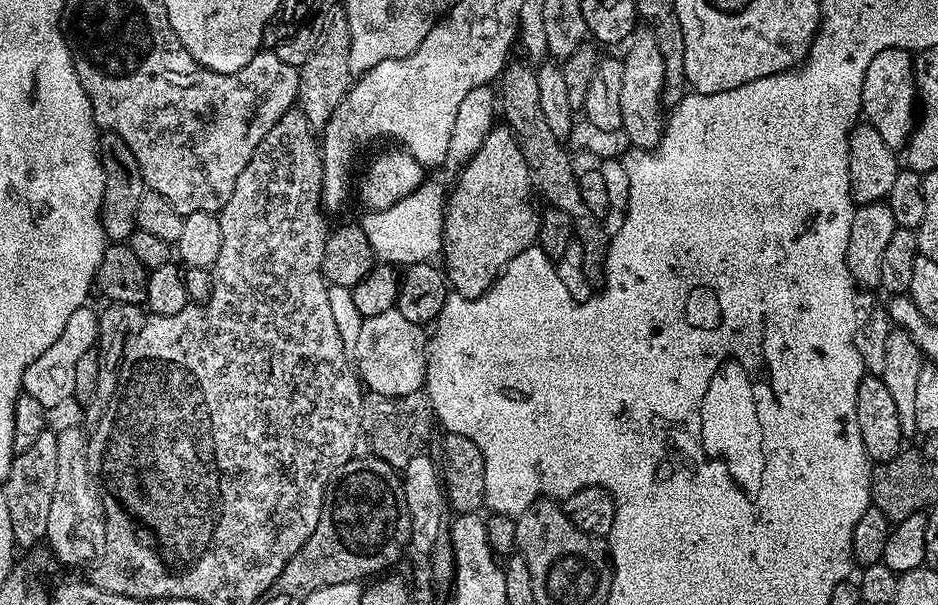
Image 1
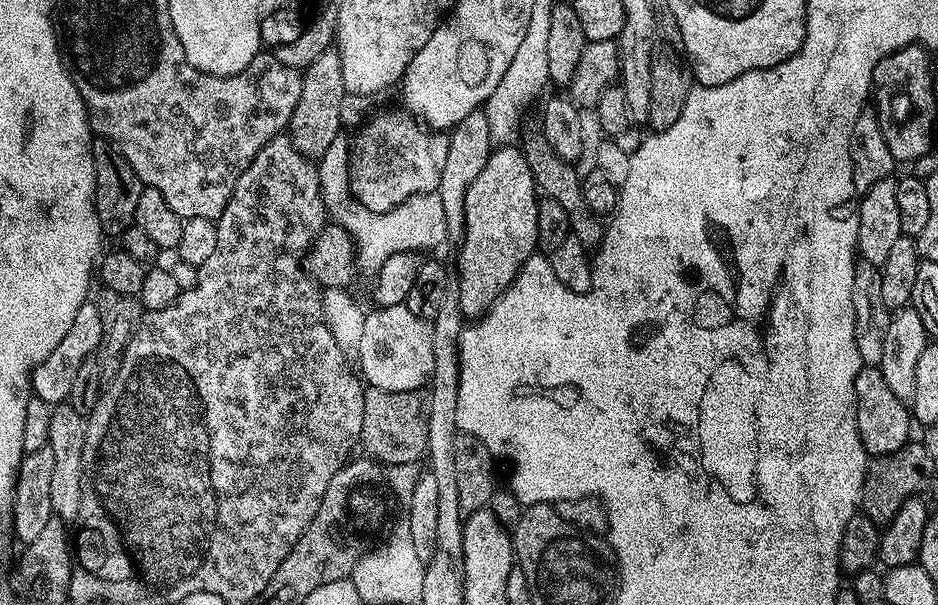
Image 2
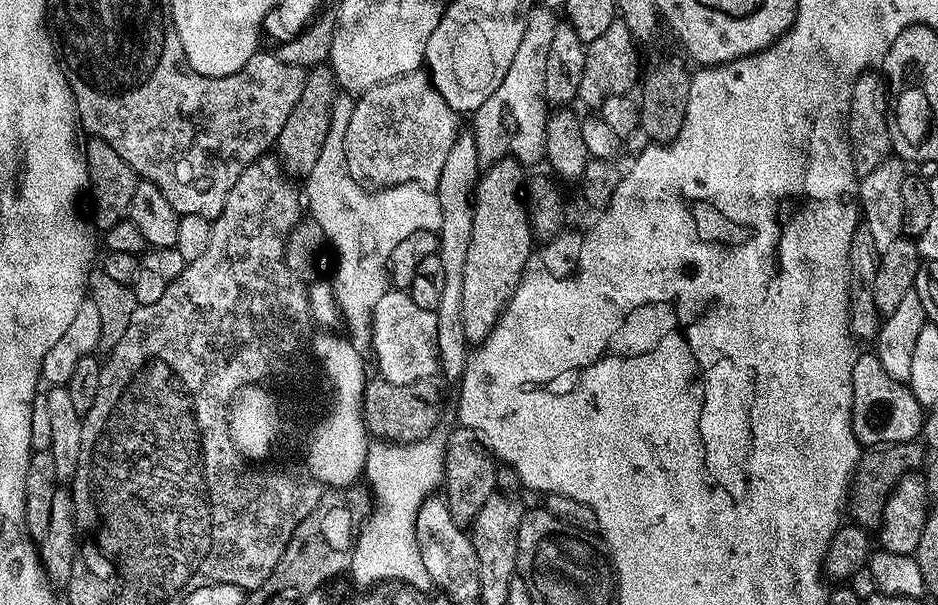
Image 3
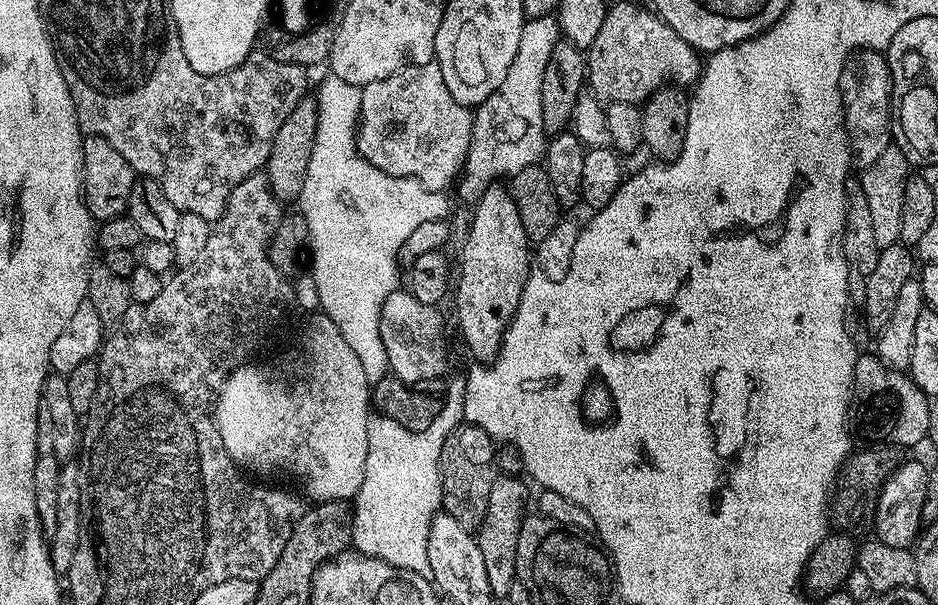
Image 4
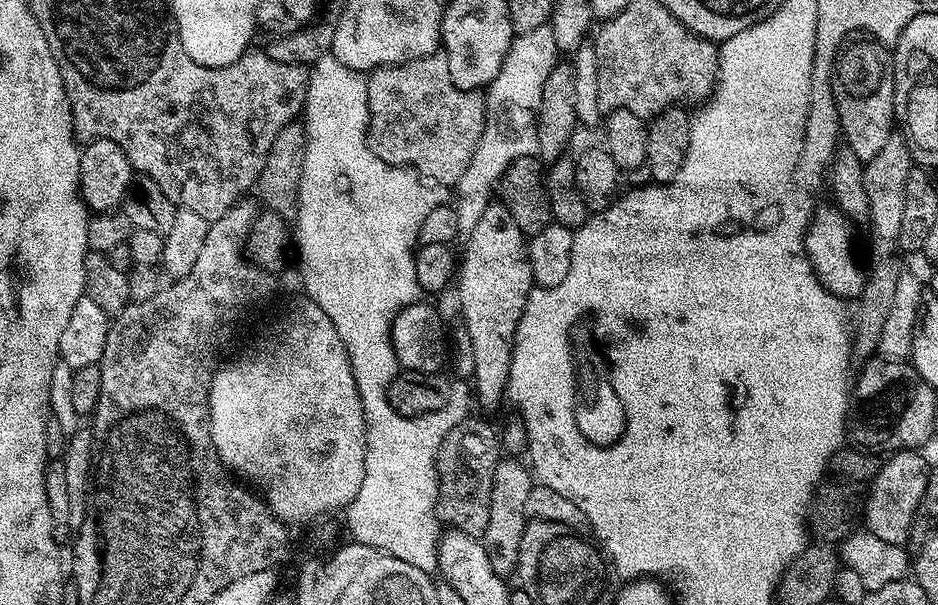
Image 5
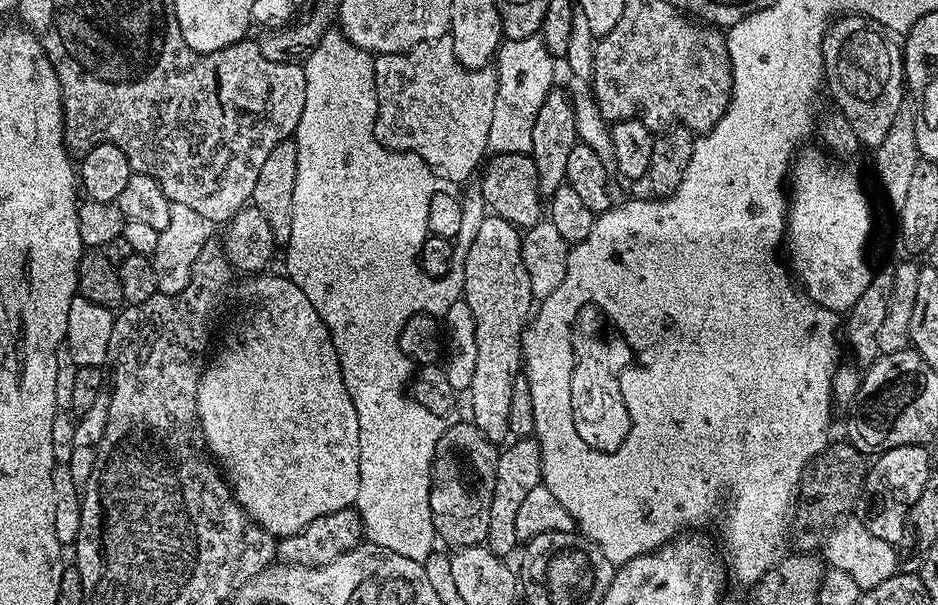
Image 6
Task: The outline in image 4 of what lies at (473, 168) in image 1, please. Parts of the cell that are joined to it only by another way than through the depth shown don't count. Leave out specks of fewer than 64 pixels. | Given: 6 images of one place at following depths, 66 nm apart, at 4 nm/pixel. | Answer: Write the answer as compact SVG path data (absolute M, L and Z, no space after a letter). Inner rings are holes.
M493 186L484 191L482 198L471 209L472 221L468 224L468 237L460 252L460 268L458 264L458 275L454 280L456 324L460 327L460 336L464 339L469 354L476 359L473 361L484 366L491 364L500 352L504 335L510 326L512 315L518 310L520 295L530 275L530 242L518 214L518 206L514 206L511 191L507 187L500 187L504 186Z

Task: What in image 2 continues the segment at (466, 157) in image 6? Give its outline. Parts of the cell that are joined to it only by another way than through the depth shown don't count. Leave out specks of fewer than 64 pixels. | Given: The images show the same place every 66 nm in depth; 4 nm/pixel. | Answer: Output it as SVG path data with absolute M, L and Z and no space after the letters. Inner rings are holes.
M380 112L377 116L370 117L361 126L360 133L350 140L348 186L356 201L371 212L389 212L391 208L406 202L408 197L437 191L439 186L442 166L445 165L448 136L443 131L432 131L421 126L411 115L400 112Z

